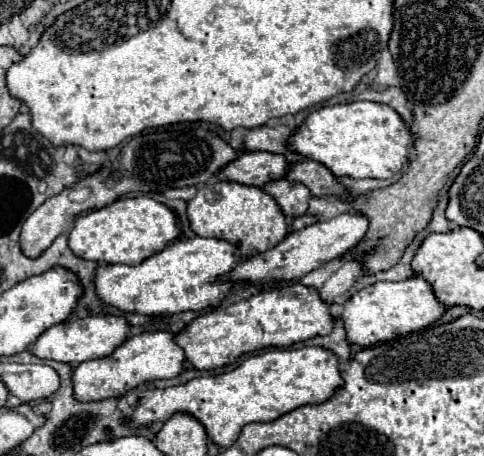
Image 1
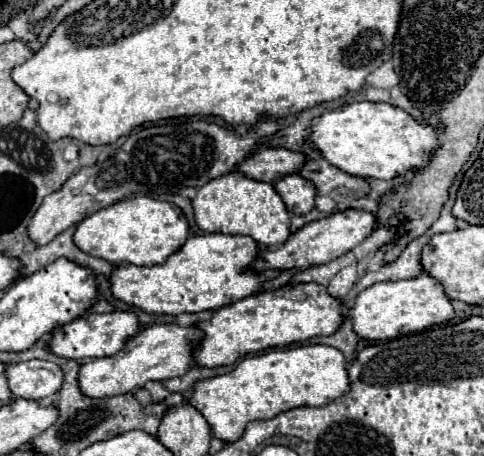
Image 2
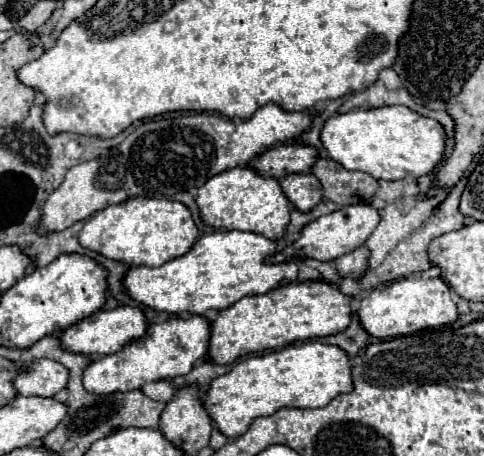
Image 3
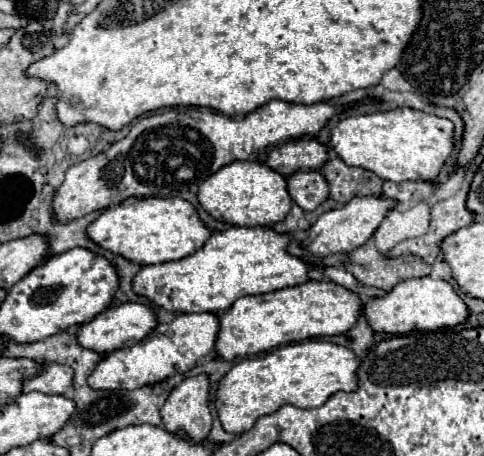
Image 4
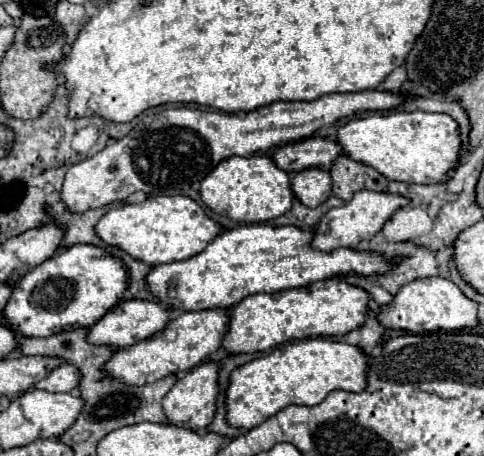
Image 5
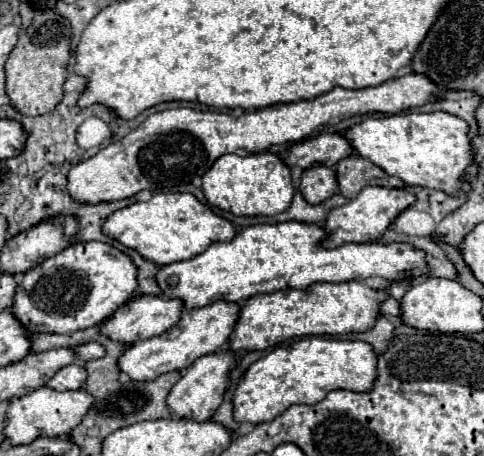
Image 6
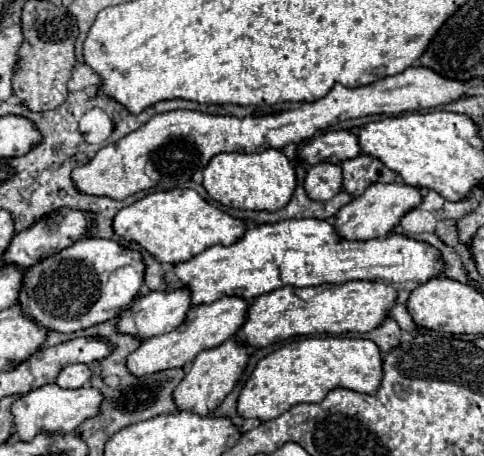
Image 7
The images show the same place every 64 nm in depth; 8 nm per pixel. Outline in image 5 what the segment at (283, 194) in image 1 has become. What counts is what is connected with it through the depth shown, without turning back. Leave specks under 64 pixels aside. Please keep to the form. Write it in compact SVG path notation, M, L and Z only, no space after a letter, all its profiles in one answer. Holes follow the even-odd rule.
M308 168L292 178L292 190L304 206L316 208L332 194L332 178L322 168Z

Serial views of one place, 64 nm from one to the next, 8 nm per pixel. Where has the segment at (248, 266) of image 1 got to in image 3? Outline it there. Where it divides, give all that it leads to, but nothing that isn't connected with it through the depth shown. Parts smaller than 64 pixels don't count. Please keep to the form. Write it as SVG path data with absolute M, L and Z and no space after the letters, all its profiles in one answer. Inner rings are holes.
M360 202L360 204L344 206L344 208L336 210L336 212L320 216L312 224L304 226L302 236L292 246L288 246L286 250L278 252L274 258L268 258L268 262L284 262L284 260L292 258L294 254L298 254L298 256L312 256L316 260L340 258L340 256L356 250L358 246L362 246L368 240L368 236L374 232L374 228L378 226L378 222L380 222L380 214L378 214L378 208L374 208L374 204Z

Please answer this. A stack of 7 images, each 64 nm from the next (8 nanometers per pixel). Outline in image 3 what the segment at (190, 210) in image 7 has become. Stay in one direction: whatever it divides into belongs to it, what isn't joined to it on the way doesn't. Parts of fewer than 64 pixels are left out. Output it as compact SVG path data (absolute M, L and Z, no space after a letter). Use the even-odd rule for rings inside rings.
M130 198L122 204L98 210L80 232L80 244L94 252L126 262L130 266L162 266L184 256L198 240L198 228L190 210L182 202L156 198Z

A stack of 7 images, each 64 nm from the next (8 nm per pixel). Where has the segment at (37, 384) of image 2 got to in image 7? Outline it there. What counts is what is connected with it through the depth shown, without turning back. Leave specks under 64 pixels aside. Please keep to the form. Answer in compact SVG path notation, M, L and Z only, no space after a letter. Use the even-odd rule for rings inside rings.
M68 364L60 372L56 384L60 388L82 388L82 386L86 386L90 382L90 376L92 376L92 372L90 372L90 368L86 364Z

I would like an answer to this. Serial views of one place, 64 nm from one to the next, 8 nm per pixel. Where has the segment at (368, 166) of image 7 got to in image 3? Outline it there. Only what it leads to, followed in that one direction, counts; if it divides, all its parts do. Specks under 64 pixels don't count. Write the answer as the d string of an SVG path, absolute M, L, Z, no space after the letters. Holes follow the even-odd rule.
M320 158L310 172L322 182L326 198L340 206L366 202L378 190L378 180L374 176L358 170L346 170L332 158Z

